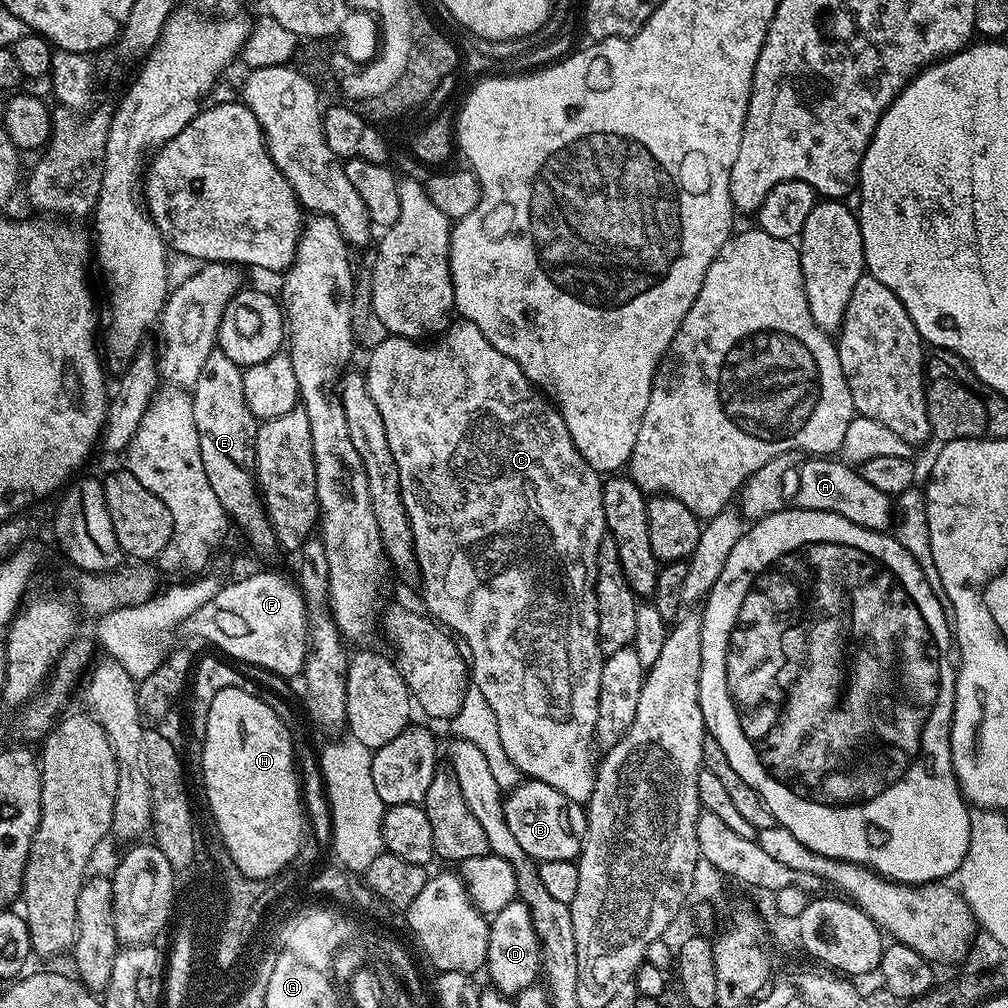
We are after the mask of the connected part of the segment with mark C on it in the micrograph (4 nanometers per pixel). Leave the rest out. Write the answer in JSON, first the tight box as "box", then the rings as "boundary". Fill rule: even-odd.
{"box":[366,318,606,805],"boundary":[[[463,318],[457,319],[455,322],[449,323],[442,335],[431,342],[417,342],[407,340],[405,336],[393,336],[391,334],[385,335],[383,338],[385,340],[368,356],[366,379],[370,398],[374,398],[374,406],[378,406],[378,410],[382,414],[382,422],[386,426],[386,439],[390,441],[390,454],[394,454],[394,462],[398,462],[400,493],[402,494],[402,502],[406,506],[406,514],[410,518],[412,537],[416,543],[420,584],[422,589],[424,588],[424,604],[428,607],[426,609],[427,615],[443,625],[445,629],[451,630],[457,637],[464,636],[462,644],[470,657],[471,683],[478,690],[482,690],[482,698],[486,698],[486,702],[490,702],[490,710],[494,710],[494,718],[498,722],[498,738],[502,738],[502,750],[506,750],[506,758],[510,758],[510,762],[514,762],[514,766],[518,766],[520,773],[527,779],[546,782],[546,786],[554,786],[554,790],[566,794],[566,798],[573,804],[587,805],[590,794],[594,790],[598,767],[597,761],[595,759],[592,761],[592,750],[594,751],[595,723],[598,722],[599,678],[606,657],[605,653],[600,651],[600,619],[596,605],[596,559],[600,553],[602,538],[606,535],[606,518],[602,510],[604,480],[601,473],[595,472],[586,462],[586,458],[582,458],[582,454],[578,454],[578,450],[570,438],[570,430],[566,430],[566,422],[556,411],[555,404],[540,389],[533,388],[531,382],[526,378],[526,374],[522,374],[518,362],[514,362],[514,358],[506,358],[506,354],[502,354],[502,350],[494,350],[494,346],[490,346],[486,334],[482,334],[482,330],[478,330],[478,326],[474,326],[474,322]]]}

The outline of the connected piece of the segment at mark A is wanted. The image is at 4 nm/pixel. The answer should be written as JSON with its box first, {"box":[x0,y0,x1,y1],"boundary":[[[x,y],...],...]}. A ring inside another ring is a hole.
{"box":[794,458,894,532],"boundary":[[[808,458],[801,463],[796,478],[794,504],[806,510],[833,512],[842,518],[850,518],[850,522],[858,526],[872,528],[875,532],[891,529],[894,524],[893,497],[870,486],[859,470],[839,458]]]}

